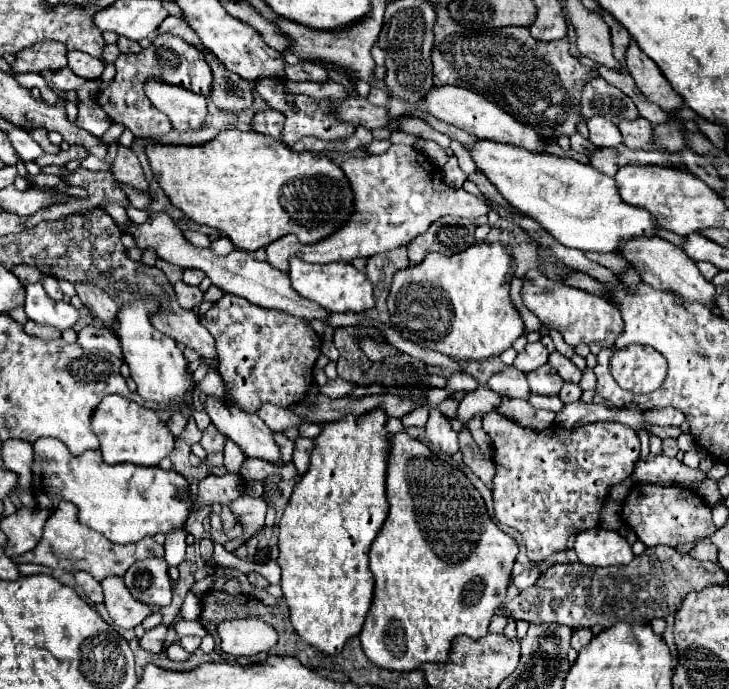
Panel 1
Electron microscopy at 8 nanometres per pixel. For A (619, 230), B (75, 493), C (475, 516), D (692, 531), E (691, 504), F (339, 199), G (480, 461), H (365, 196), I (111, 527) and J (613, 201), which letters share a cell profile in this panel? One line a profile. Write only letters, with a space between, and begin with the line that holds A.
A J
B I
C
D E
F
G
H

